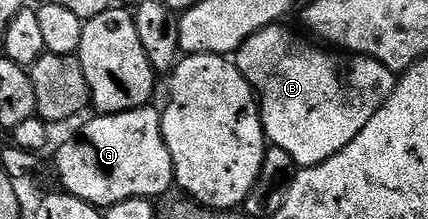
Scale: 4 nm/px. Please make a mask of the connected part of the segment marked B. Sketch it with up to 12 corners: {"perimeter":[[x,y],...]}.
{"perimeter":[[263,28],[233,60],[299,166],[337,155],[396,73]]}

